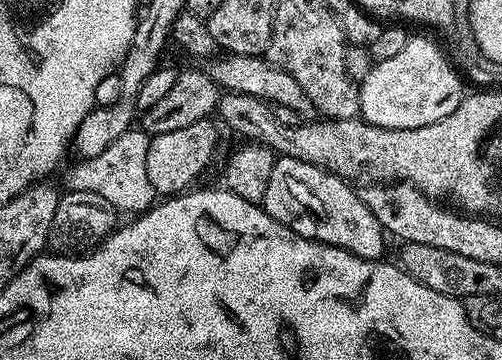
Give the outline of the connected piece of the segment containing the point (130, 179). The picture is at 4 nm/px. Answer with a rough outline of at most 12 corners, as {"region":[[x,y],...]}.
{"region":[[150,134],[119,135],[76,162],[68,188],[103,195],[122,214],[155,201]]}

